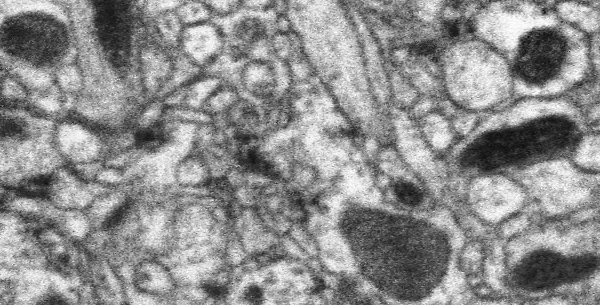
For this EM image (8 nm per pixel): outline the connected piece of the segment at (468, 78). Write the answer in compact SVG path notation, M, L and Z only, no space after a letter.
M467 34L464 39L449 37L447 44L437 52L444 92L456 105L468 111L490 111L497 104L510 98L512 93L512 69L502 54L491 45Z

